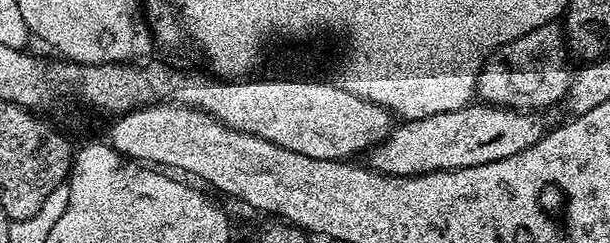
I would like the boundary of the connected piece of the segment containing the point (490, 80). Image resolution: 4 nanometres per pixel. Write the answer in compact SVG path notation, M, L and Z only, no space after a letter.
M558 20L548 21L547 24L505 43L484 61L479 76L475 78L478 100L488 105L499 105L502 109L518 109L521 113L544 111L543 109L557 104L558 101L560 104L566 98L573 76L573 65L570 63L572 64L564 26Z

